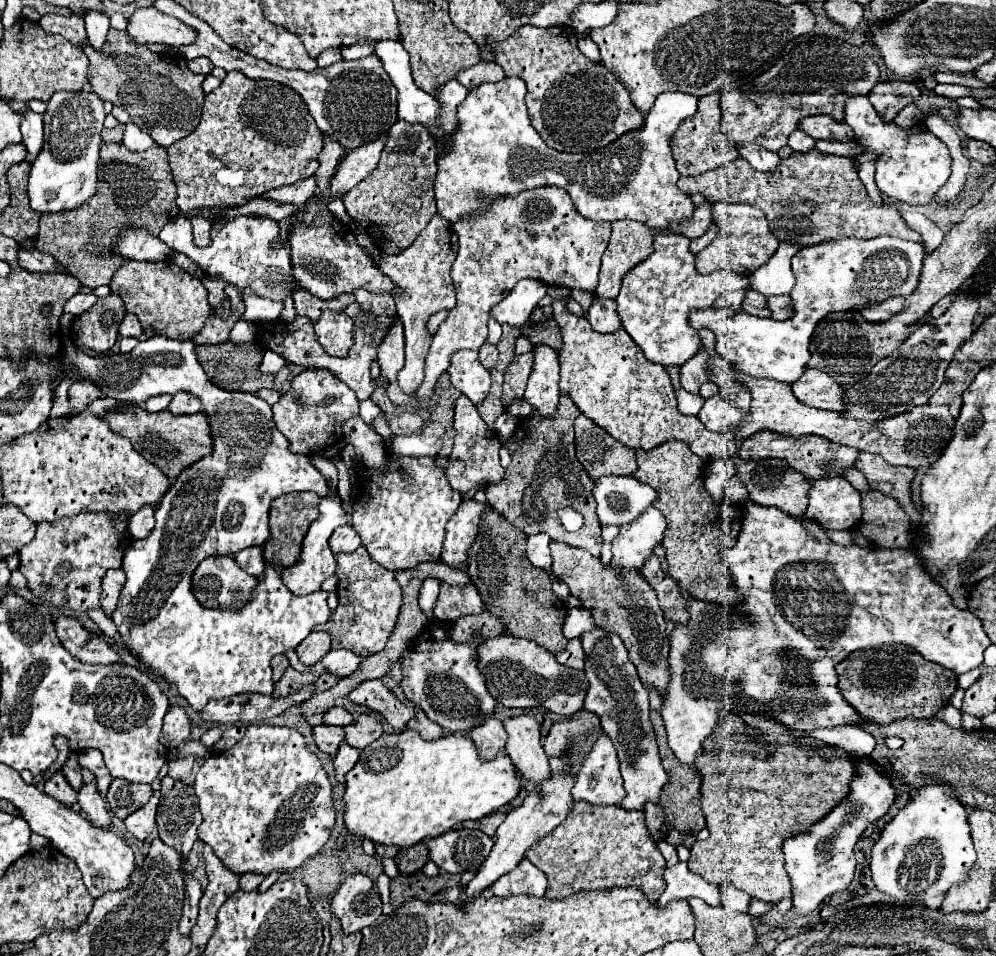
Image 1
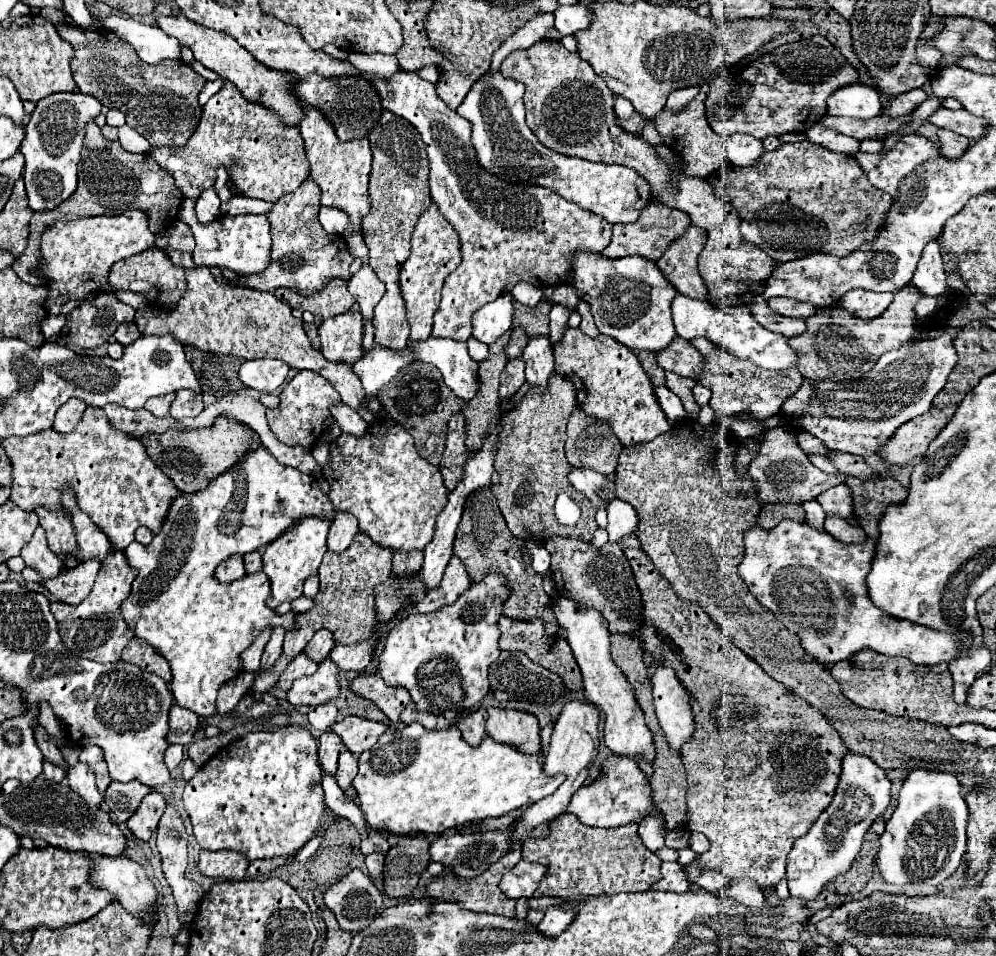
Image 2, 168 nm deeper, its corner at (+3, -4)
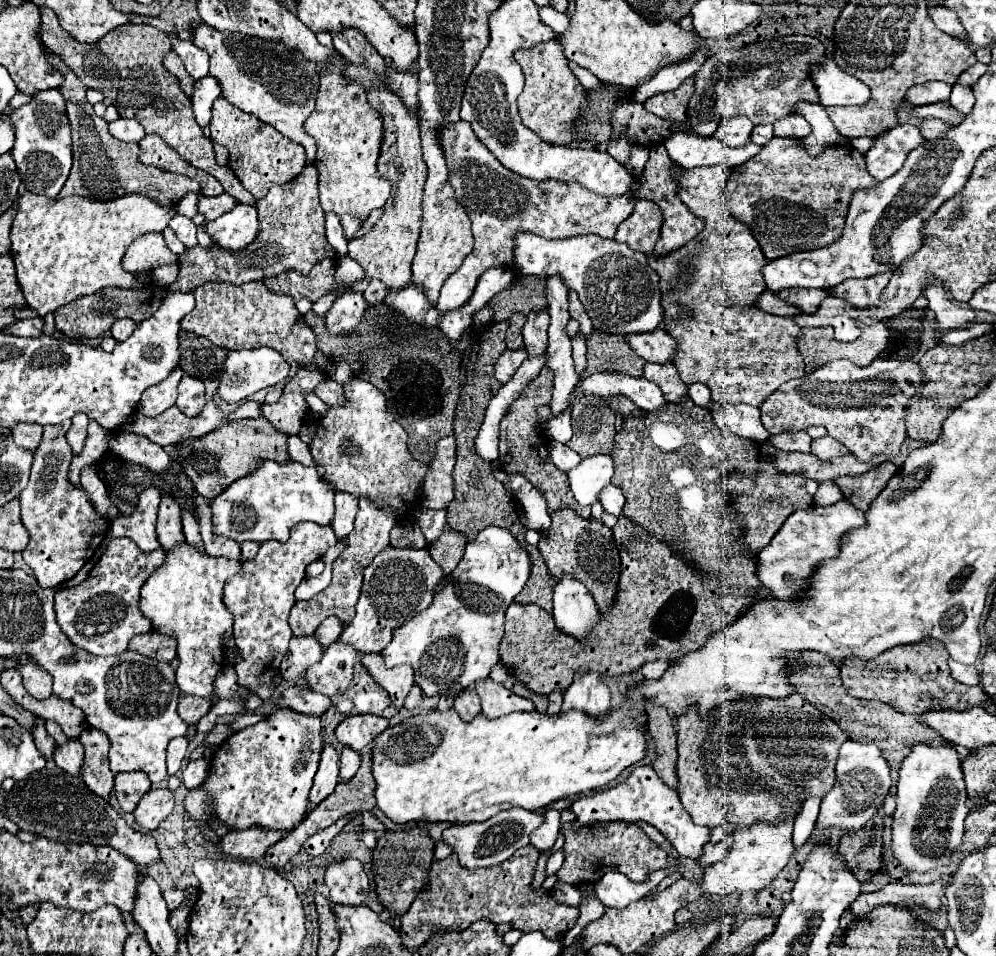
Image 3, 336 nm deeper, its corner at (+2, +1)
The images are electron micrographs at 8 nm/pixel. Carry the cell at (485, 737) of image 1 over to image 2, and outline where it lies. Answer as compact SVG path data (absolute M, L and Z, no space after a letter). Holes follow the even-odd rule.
M484 707L476 709L474 713L470 713L466 719L462 719L458 723L460 731L462 731L462 737L464 741L468 741L470 745L480 745L480 741L486 737L486 719L488 719L488 713Z

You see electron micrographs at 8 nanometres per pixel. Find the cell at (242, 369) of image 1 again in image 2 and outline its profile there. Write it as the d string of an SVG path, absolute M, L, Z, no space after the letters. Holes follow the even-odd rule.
M184 345L186 359L192 365L202 393L218 397L228 393L242 393L246 387L240 385L240 379L236 377L236 367L244 363L244 359L232 357L232 355L216 355L206 353L202 349L196 349L192 345Z

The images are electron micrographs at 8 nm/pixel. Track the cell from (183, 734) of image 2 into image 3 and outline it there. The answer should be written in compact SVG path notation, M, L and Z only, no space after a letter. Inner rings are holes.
M181 696L177 712L187 724L197 724L211 710L211 700L197 696Z

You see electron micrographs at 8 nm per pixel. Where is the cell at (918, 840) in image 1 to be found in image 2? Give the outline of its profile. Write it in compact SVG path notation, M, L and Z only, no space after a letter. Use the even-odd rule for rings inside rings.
M914 769L898 795L898 805L892 817L886 821L886 831L880 837L880 851L878 851L878 867L884 881L904 887L906 883L914 883L922 877L932 877L930 885L938 887L944 879L948 879L960 865L962 855L966 851L966 821L968 821L968 805L960 795L960 783L952 773L942 771L928 771L928 769Z

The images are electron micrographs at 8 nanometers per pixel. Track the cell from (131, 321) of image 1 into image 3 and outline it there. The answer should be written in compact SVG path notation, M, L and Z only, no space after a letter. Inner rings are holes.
M123 318L123 320L117 320L117 324L113 324L111 334L113 334L113 338L115 338L117 342L123 342L123 340L127 340L127 338L133 334L135 328L137 328L137 324L135 324L133 320Z

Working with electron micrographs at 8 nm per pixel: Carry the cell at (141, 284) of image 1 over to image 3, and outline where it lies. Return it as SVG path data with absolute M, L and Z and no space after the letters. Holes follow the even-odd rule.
M161 232L139 236L137 240L133 240L133 244L127 248L123 256L123 268L131 274L153 272L161 266L171 266L177 262L177 254L173 254L167 248Z

